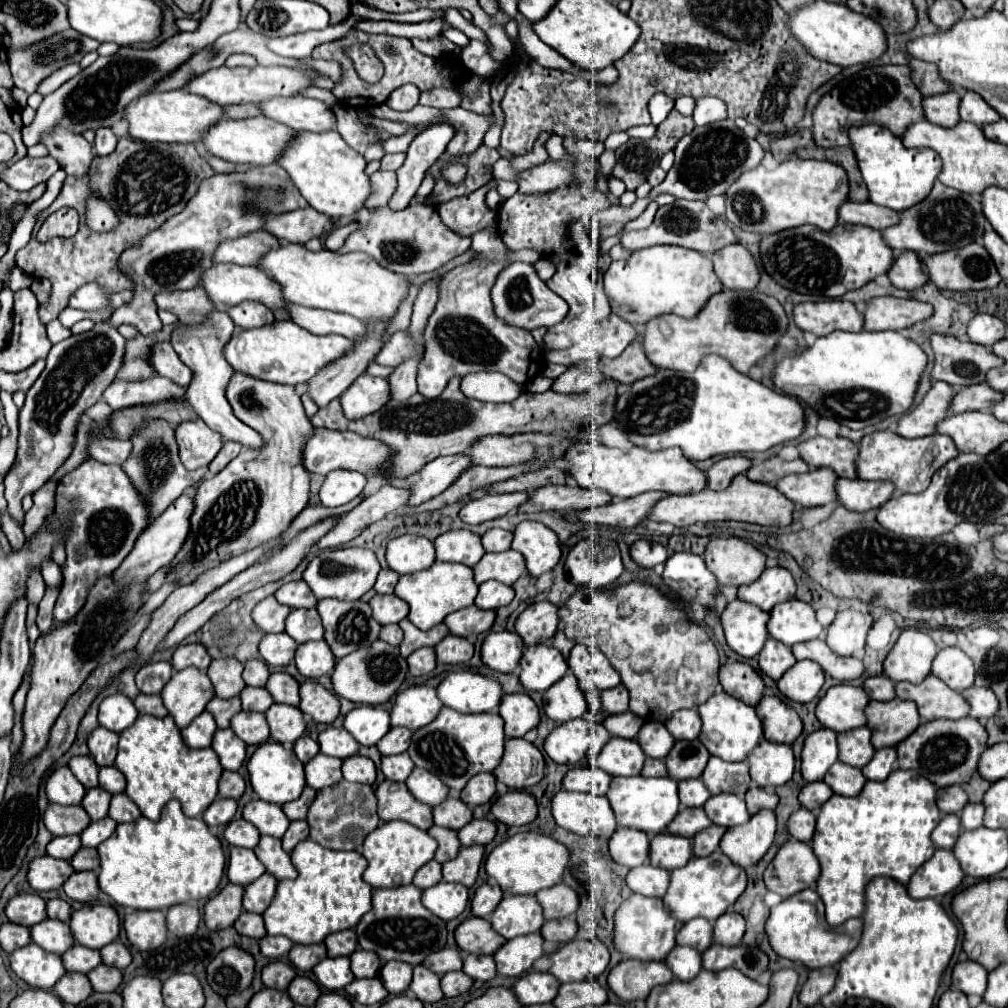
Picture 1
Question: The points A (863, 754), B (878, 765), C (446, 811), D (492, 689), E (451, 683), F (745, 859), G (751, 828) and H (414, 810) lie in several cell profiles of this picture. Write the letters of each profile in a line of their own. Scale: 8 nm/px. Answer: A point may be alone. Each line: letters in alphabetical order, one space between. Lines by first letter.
A
B
C
D E
F G
H

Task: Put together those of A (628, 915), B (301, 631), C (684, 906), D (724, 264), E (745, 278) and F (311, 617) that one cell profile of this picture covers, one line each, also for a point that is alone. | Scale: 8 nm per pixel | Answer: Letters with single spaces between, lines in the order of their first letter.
A
B F
C
D E

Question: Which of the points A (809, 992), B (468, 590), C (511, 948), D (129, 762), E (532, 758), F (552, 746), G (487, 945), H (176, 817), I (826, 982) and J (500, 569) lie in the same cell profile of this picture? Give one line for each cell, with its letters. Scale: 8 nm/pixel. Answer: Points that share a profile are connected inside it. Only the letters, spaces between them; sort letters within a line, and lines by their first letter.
A I
B
C
D
E
F
G
H
J

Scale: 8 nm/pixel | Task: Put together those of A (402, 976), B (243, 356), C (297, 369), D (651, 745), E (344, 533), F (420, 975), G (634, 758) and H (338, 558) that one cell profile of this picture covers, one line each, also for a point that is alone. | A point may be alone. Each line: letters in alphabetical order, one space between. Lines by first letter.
A
B C
D
E
F
G
H

